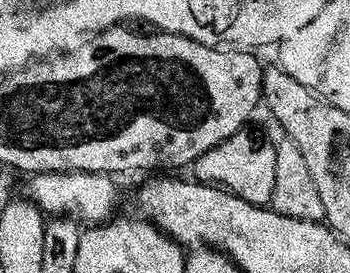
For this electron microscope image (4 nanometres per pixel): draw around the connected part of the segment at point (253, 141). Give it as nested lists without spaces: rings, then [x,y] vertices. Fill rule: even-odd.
[[[254,128],[242,129],[237,135],[225,139],[213,151],[205,151],[201,168],[203,168],[202,184],[222,187],[234,193],[242,201],[256,207],[270,206],[277,187],[277,145],[263,133],[254,133]]]

